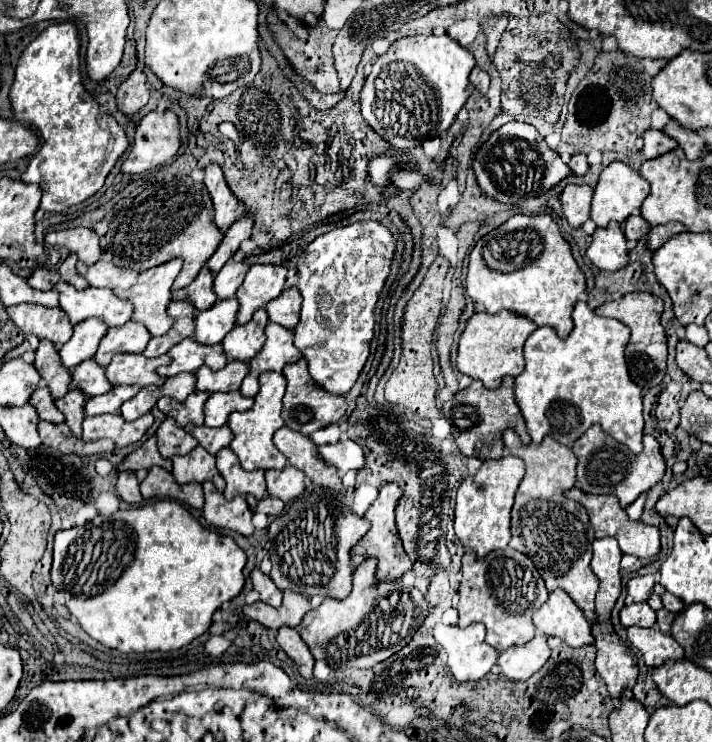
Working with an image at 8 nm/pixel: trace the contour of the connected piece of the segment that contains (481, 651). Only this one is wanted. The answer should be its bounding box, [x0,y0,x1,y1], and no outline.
[434,623,500,681]

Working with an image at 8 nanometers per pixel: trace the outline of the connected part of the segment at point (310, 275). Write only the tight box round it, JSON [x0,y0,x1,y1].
[294,219,396,395]

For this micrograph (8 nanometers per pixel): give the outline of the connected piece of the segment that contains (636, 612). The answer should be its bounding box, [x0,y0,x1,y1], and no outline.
[620,603,656,627]

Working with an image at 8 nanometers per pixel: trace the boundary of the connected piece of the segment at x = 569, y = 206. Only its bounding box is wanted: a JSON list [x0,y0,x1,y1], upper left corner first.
[560,185,594,227]

